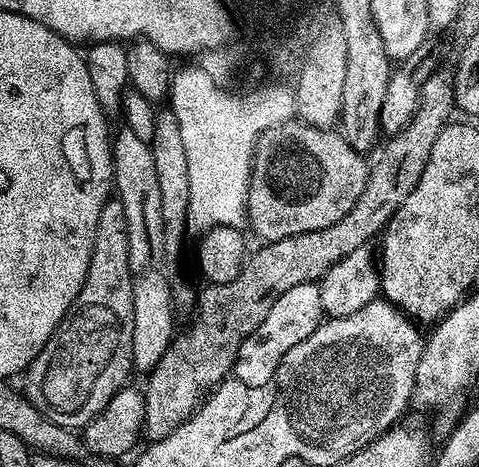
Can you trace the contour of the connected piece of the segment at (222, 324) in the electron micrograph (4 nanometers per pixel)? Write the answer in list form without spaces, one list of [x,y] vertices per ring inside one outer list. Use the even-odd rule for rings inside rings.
[[[431,72],[426,79],[426,84],[422,86],[422,91],[418,99],[418,109],[412,115],[410,122],[405,125],[399,133],[393,134],[386,142],[378,154],[373,154],[369,162],[370,174],[368,183],[364,183],[364,191],[360,194],[360,199],[340,223],[332,223],[332,227],[324,227],[320,231],[308,231],[300,235],[292,235],[288,239],[271,241],[263,244],[262,249],[258,249],[247,256],[240,275],[232,279],[232,283],[220,283],[219,285],[207,284],[203,293],[199,292],[196,297],[196,304],[193,306],[194,322],[187,327],[186,333],[179,332],[171,341],[170,346],[156,363],[154,369],[149,370],[150,382],[144,385],[146,402],[144,403],[144,437],[147,442],[153,443],[172,435],[180,426],[185,425],[186,420],[194,414],[194,410],[201,406],[204,398],[215,387],[222,384],[231,376],[234,360],[240,351],[240,343],[264,323],[264,315],[272,311],[272,303],[288,291],[288,287],[296,287],[300,283],[309,281],[321,282],[322,276],[332,268],[344,255],[352,255],[352,251],[367,248],[370,240],[377,238],[386,224],[396,215],[400,203],[412,195],[416,183],[420,183],[420,175],[424,175],[424,163],[428,163],[428,155],[432,155],[432,143],[436,143],[436,135],[440,135],[442,128],[451,120],[450,112],[454,113],[456,106],[454,102],[454,83],[451,74]]]

